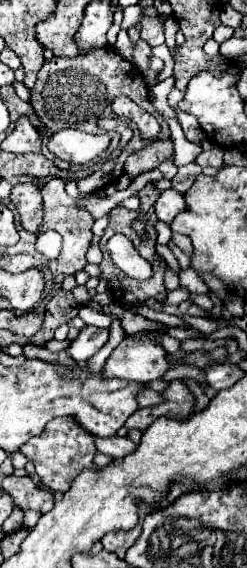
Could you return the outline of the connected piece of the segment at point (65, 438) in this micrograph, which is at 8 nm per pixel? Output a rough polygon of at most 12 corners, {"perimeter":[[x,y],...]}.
{"perimeter":[[54,418],[20,452],[48,490],[94,468],[94,436]]}

